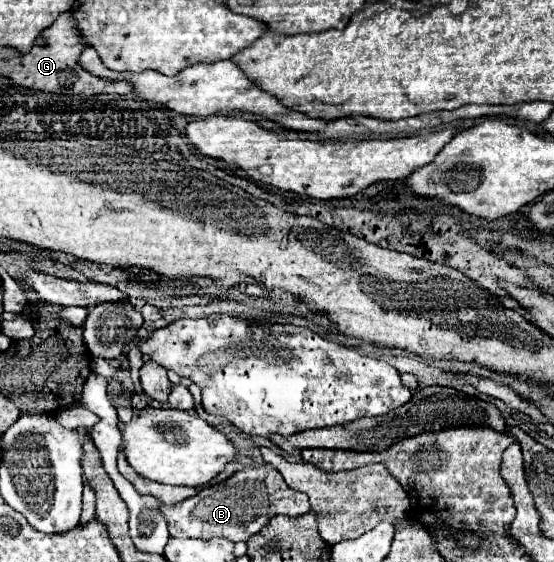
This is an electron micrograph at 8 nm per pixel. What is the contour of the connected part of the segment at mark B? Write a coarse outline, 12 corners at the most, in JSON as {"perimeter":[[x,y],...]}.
{"perimeter":[[271,465],[161,507],[171,537],[247,541],[311,511]]}

